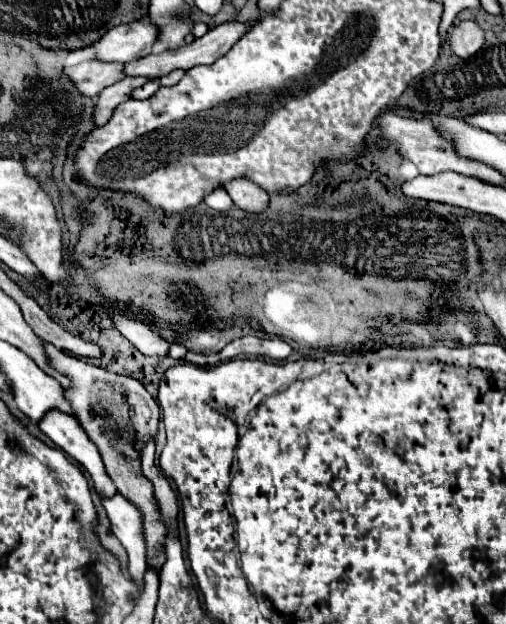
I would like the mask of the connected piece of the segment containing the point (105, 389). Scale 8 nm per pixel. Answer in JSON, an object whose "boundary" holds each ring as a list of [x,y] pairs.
{"boundary":[[[44,343],[44,353],[48,355],[48,365],[56,369],[60,375],[70,379],[70,387],[62,389],[68,399],[74,417],[84,427],[88,439],[98,447],[104,467],[108,469],[110,479],[116,483],[118,491],[128,497],[132,503],[140,507],[144,513],[144,535],[148,545],[148,565],[160,569],[164,563],[164,523],[158,517],[156,503],[152,499],[152,483],[140,471],[140,457],[144,443],[154,439],[160,423],[160,407],[156,399],[146,391],[146,387],[128,375],[118,375],[108,369],[90,365],[80,361],[78,357],[70,357],[68,353],[52,347],[52,343]]]}

